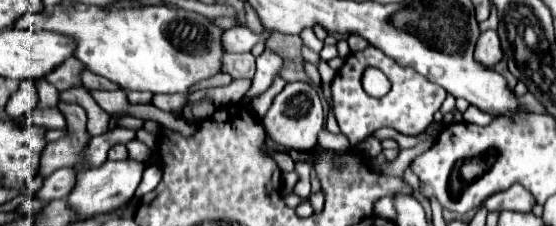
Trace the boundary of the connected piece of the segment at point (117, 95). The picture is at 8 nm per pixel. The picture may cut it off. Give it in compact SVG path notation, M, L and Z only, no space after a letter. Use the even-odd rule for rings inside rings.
M91 90L89 94L95 98L95 102L107 114L115 114L115 112L129 114L133 110L133 106L127 102L127 96L125 96L123 90L113 90L113 92L107 92L107 90Z

